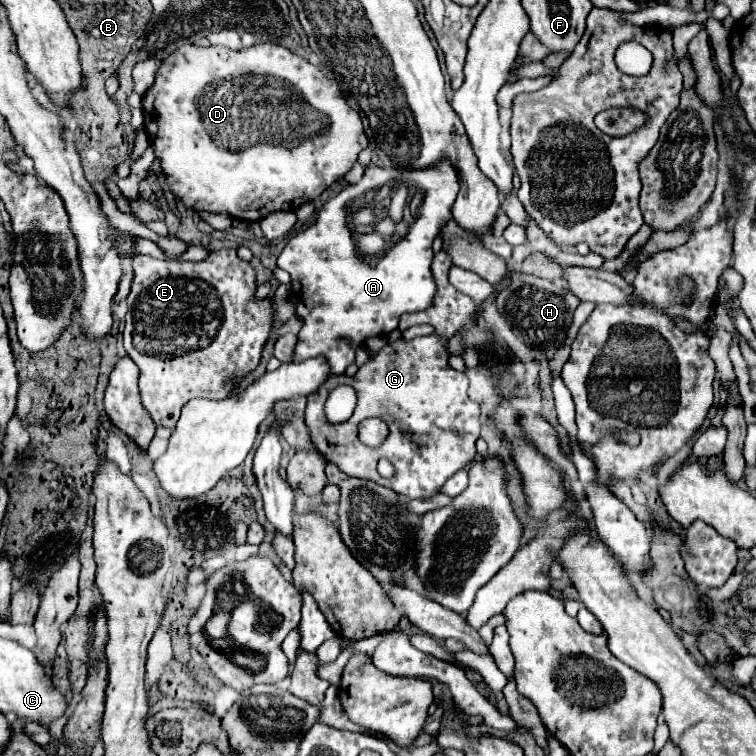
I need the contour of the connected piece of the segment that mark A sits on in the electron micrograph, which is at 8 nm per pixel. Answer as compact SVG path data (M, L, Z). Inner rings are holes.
M442 160L440 164L426 168L422 172L404 172L404 170L394 170L394 168L376 168L368 166L364 172L364 178L354 184L347 186L334 198L330 198L322 210L318 212L316 224L306 228L304 232L292 236L284 250L278 256L278 268L286 270L292 278L292 300L296 304L296 314L302 318L304 326L298 334L298 346L294 352L294 362L314 358L314 356L326 356L330 362L332 374L344 374L346 366L354 364L354 346L362 344L368 336L388 336L392 330L398 328L398 318L406 312L418 312L426 310L432 304L432 298L436 294L436 284L432 278L432 242L440 228L446 224L446 220L452 218L450 208L456 200L458 194L458 176L456 170L450 166L448 160ZM392 180L402 180L412 186L420 186L424 192L422 204L420 204L420 216L416 222L408 228L408 234L398 240L388 252L380 256L366 256L358 250L348 220L346 220L346 208L350 202L354 202L358 196L364 196L366 192L380 190L384 184Z

